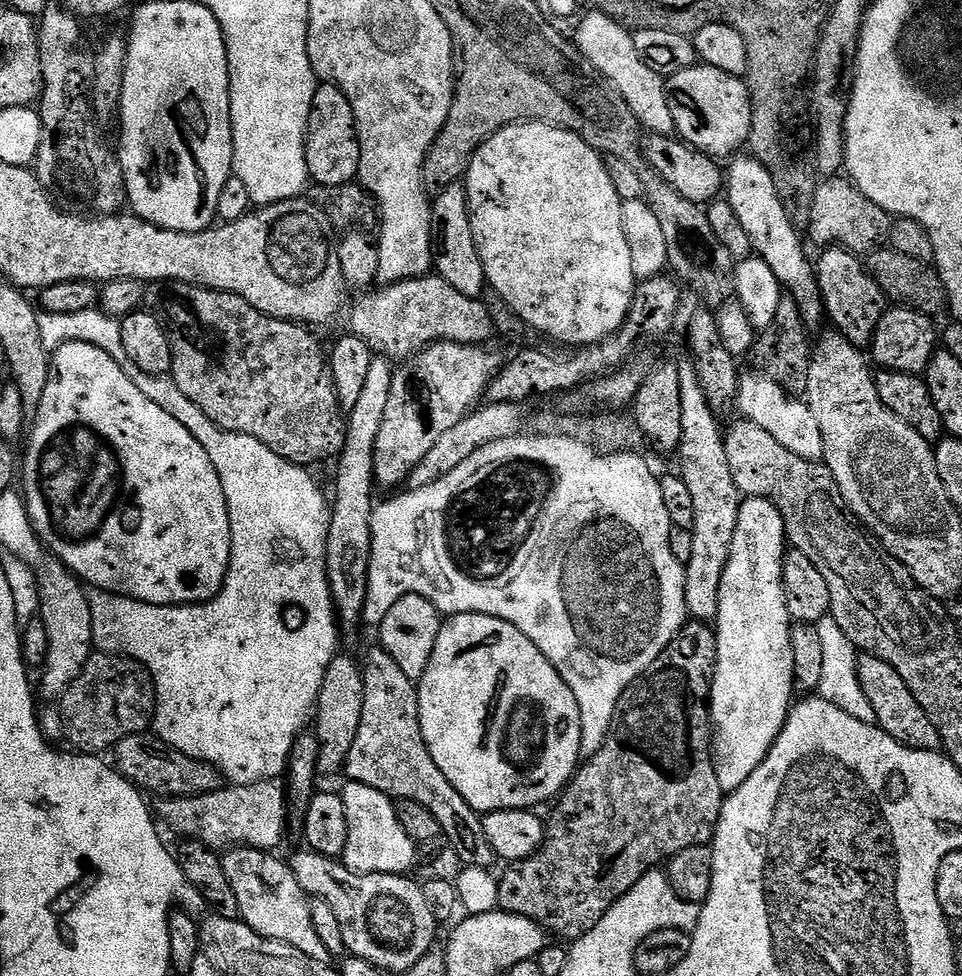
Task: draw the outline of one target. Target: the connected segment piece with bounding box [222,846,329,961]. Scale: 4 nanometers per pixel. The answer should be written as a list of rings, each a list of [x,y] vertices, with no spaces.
[[[243,846],[225,851],[222,859],[226,878],[230,878],[230,886],[234,886],[234,898],[238,898],[239,919],[243,923],[262,934],[265,940],[289,944],[294,946],[294,950],[302,950],[302,954],[315,960],[329,959],[328,948],[312,917],[313,905],[302,886],[298,886],[298,878],[294,878],[291,863],[284,861],[283,864],[271,851]]]

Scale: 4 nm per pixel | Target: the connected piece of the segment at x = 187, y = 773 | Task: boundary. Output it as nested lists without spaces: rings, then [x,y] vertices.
[[[147,735],[131,736],[123,740],[121,744],[117,744],[114,749],[115,767],[120,775],[132,781],[137,788],[145,793],[153,792],[156,798],[173,798],[176,796],[205,796],[208,792],[218,792],[222,787],[222,773],[219,768],[215,768],[213,764],[208,764],[205,760],[191,760],[186,754],[176,752],[173,748],[169,748],[163,740],[159,738],[151,738],[147,740]]]

